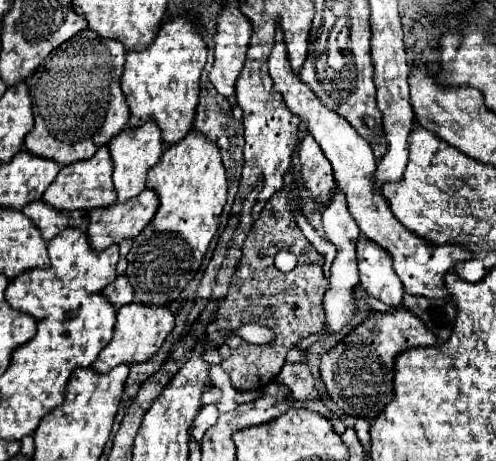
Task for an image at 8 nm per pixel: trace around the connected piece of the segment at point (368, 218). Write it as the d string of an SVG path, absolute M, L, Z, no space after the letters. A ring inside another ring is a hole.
M276 33L276 45L270 51L268 69L270 69L270 77L274 81L274 91L282 93L288 109L306 123L308 131L314 135L314 139L322 147L326 159L330 159L338 189L342 189L342 193L346 195L348 211L352 213L354 221L358 223L362 235L372 239L374 243L378 243L392 255L394 271L402 279L406 293L414 293L414 295L422 295L422 297L430 297L430 299L440 299L440 297L450 299L450 295L446 293L446 287L442 283L442 273L448 273L458 261L472 259L474 253L466 253L464 249L458 249L458 245L438 245L438 249L434 249L434 245L426 245L426 241L422 241L420 237L414 237L392 215L390 205L386 205L386 199L382 197L382 193L378 189L374 189L376 157L372 153L370 143L366 139L362 139L344 117L338 117L332 111L328 111L326 107L322 107L318 97L314 97L310 93L310 89L306 89L306 85L302 85L302 81L298 79L298 75L290 69L290 65L286 61L286 47L282 41L282 33Z

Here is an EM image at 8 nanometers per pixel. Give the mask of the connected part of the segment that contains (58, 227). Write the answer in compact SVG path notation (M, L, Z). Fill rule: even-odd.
M42 199L28 203L22 209L22 213L38 225L46 241L50 241L54 235L58 235L66 227L80 227L82 231L86 231L86 225L88 225L84 211L56 211Z

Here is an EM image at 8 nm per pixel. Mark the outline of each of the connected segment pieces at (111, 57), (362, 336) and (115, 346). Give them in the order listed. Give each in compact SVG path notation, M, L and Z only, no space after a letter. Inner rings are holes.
M92 29L76 33L62 47L54 49L54 53L50 53L50 57L46 57L32 75L32 83L28 83L34 105L34 129L26 135L24 147L34 155L54 159L60 167L64 167L74 161L90 159L100 145L108 143L116 133L120 133L130 119L130 109L120 89L124 55L126 49L122 41L104 39Z
M404 305L394 307L390 313L370 311L368 317L350 331L336 347L332 347L320 359L320 375L324 379L328 395L338 403L346 415L362 415L374 419L382 405L390 401L392 377L394 377L394 353L414 345L434 345L436 335Z
M128 303L118 309L116 327L112 341L100 351L96 363L92 365L98 373L106 373L120 363L142 363L154 355L168 333L174 329L174 315L166 305L146 305L146 303Z

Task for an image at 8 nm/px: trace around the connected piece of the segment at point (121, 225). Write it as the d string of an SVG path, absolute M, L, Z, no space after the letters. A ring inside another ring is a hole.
M148 187L126 203L92 209L88 225L88 241L92 249L106 249L112 243L136 237L152 221L156 209L158 195Z

